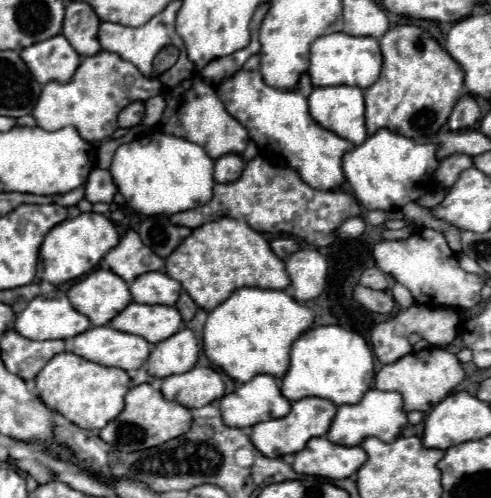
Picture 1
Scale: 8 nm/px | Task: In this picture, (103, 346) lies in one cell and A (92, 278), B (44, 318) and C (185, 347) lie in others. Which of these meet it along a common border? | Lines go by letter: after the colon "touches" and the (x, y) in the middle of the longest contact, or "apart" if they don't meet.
A: touches (99, 325)
B: touches (80, 332)
C: touches (148, 354)

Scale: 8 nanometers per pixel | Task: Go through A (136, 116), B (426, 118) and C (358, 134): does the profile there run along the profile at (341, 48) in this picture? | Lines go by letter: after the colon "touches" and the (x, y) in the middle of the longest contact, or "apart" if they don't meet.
A: apart
B: touches (380, 65)
C: touches (341, 84)

